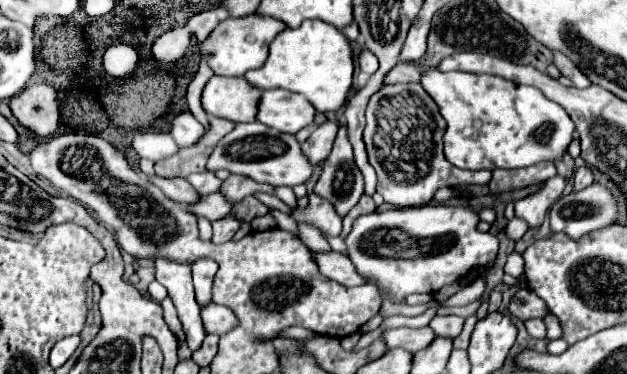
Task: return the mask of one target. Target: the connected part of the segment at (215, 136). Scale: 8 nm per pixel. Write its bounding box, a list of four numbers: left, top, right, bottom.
[154,118,234,176]

